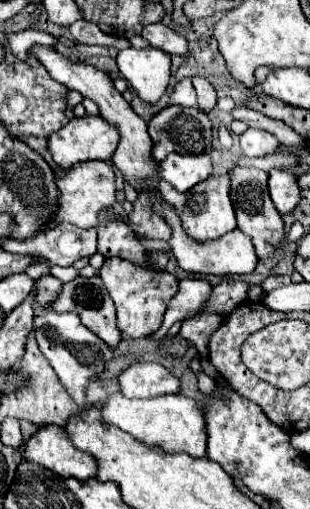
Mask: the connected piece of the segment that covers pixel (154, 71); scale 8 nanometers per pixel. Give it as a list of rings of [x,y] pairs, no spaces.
[[[148,46],[148,48],[126,48],[126,50],[120,50],[118,56],[116,56],[116,62],[118,62],[118,70],[122,72],[122,76],[130,82],[130,86],[140,94],[142,100],[146,102],[156,102],[166,86],[168,86],[168,80],[170,80],[170,56],[154,46]]]

